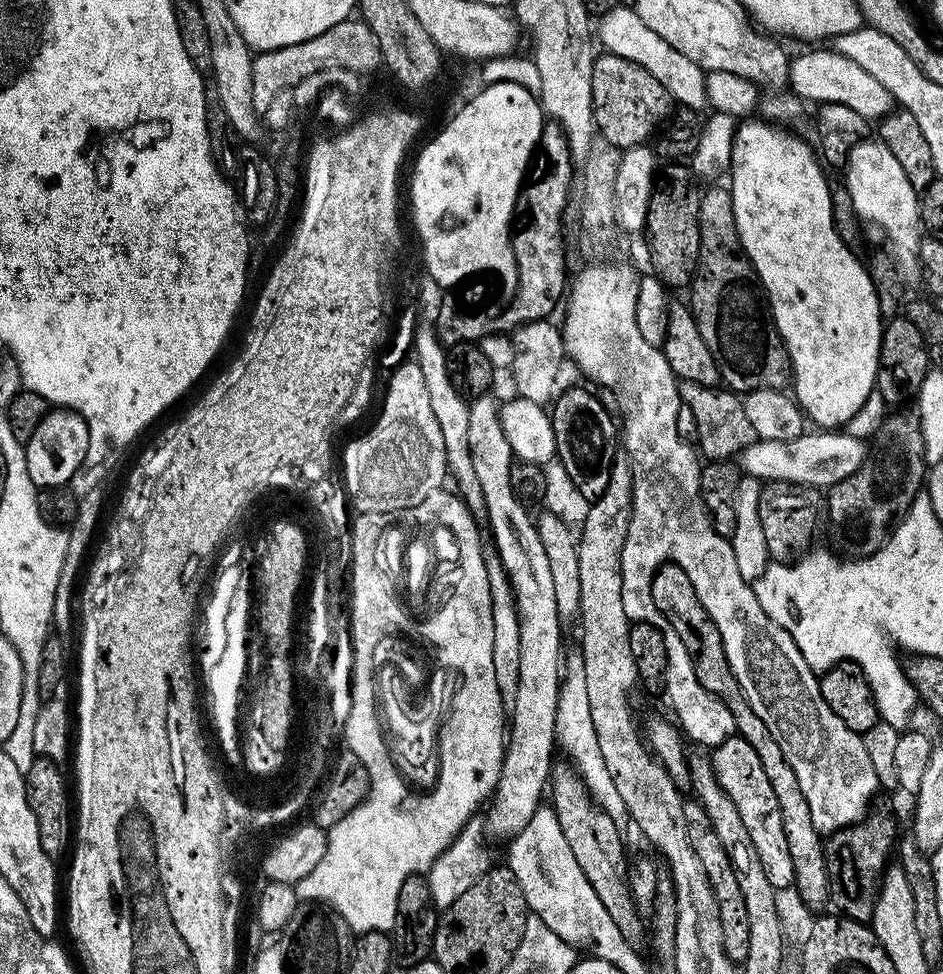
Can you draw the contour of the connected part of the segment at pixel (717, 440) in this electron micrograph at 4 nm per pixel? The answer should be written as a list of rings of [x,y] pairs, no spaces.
[[[685,380],[680,384],[680,402],[690,406],[690,410],[694,410],[694,422],[698,422],[698,438],[695,443],[698,445],[699,455],[708,456],[704,458],[709,461],[731,461],[739,457],[740,451],[758,438],[744,409],[743,399],[727,387],[707,388]]]

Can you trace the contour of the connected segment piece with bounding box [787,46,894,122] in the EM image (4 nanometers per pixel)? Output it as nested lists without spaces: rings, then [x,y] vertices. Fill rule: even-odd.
[[[818,46],[814,52],[804,52],[801,56],[793,55],[790,60],[787,83],[792,84],[791,95],[801,101],[813,100],[813,105],[841,104],[850,106],[858,114],[862,114],[869,122],[879,121],[889,115],[894,106],[891,94],[867,72],[858,66],[858,62],[850,62],[836,51]]]

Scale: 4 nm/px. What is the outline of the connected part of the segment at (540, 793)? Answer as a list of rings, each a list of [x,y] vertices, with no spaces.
[[[485,394],[471,401],[468,413],[470,414],[470,458],[474,458],[474,471],[478,474],[478,483],[482,486],[482,496],[486,498],[486,523],[492,531],[494,551],[499,556],[506,574],[508,583],[512,585],[512,594],[516,599],[518,612],[518,626],[520,627],[520,665],[518,666],[518,694],[510,702],[510,729],[504,750],[504,761],[500,777],[496,783],[496,790],[490,797],[487,805],[486,832],[489,837],[497,836],[498,839],[507,841],[519,834],[522,826],[530,822],[537,809],[542,806],[546,789],[550,784],[550,777],[554,767],[552,750],[557,749],[556,743],[556,711],[560,697],[562,683],[562,652],[560,656],[560,627],[562,621],[556,603],[554,602],[554,581],[550,575],[550,561],[546,558],[546,549],[538,538],[535,519],[530,515],[525,505],[514,494],[510,486],[510,466],[514,463],[512,447],[506,442],[506,434],[502,434],[500,421],[500,404],[492,397]]]

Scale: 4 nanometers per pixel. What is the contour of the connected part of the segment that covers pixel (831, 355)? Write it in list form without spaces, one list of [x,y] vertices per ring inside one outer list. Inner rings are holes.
[[[748,118],[736,129],[736,139],[732,142],[732,166],[730,177],[730,191],[734,202],[734,218],[738,226],[740,241],[744,247],[744,253],[752,261],[756,277],[760,280],[760,286],[766,293],[766,303],[775,324],[778,334],[788,351],[788,362],[790,365],[790,384],[796,387],[794,399],[813,425],[824,430],[836,430],[847,425],[867,400],[867,396],[876,387],[876,371],[880,369],[880,334],[882,331],[882,317],[879,312],[879,302],[876,297],[876,286],[873,277],[860,265],[860,260],[855,256],[853,249],[842,242],[842,238],[835,232],[835,222],[832,220],[831,198],[827,190],[828,177],[813,145],[799,138],[796,132],[785,130],[780,126],[773,126],[767,119],[756,120]]]

